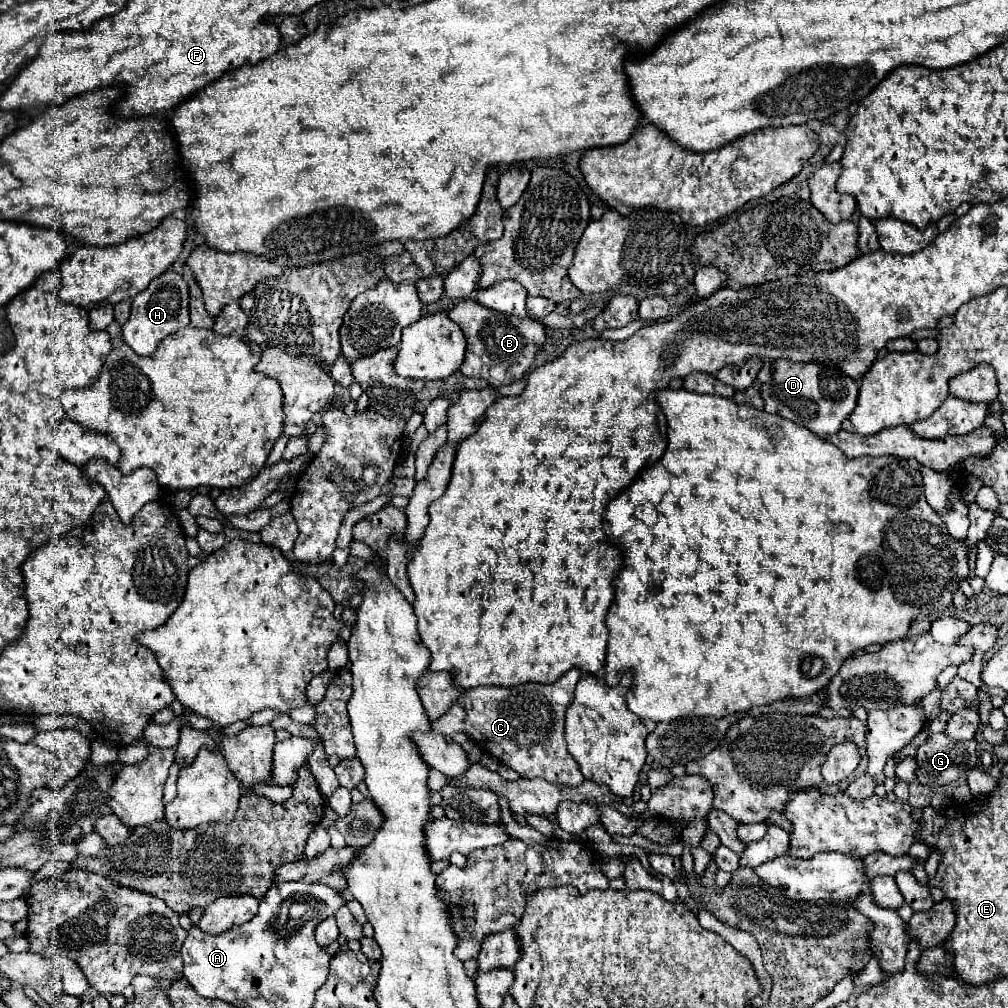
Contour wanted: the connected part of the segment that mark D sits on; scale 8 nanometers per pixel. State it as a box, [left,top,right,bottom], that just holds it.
[760,359,858,435]

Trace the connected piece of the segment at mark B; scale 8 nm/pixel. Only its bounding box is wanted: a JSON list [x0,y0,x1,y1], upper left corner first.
[446,299,546,387]

